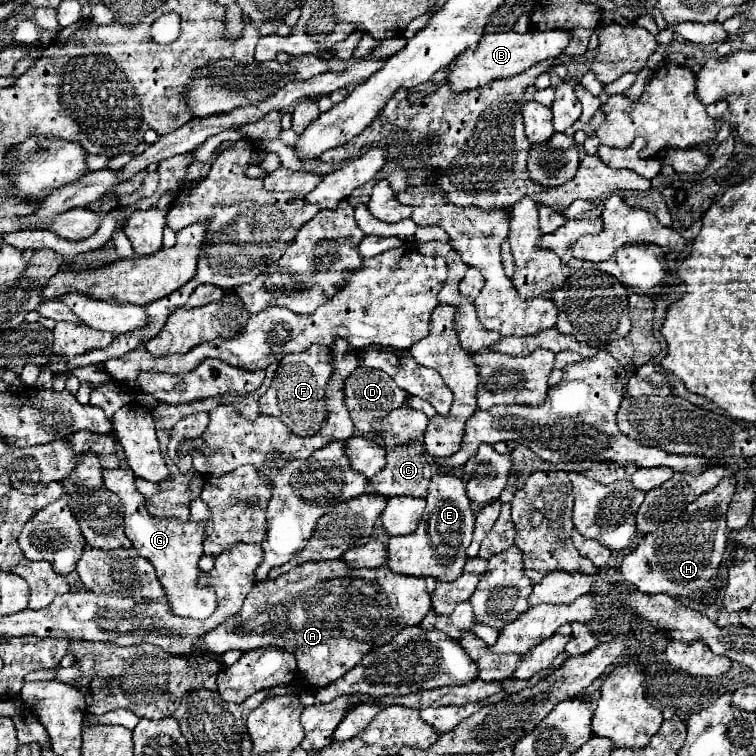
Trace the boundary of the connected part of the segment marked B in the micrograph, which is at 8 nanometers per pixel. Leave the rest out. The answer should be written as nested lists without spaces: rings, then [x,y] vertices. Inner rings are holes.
[[[529,30],[525,34],[519,34],[519,32],[485,34],[475,50],[469,50],[469,52],[461,54],[461,58],[457,58],[455,66],[449,68],[445,80],[455,94],[469,92],[479,86],[485,86],[493,80],[511,78],[515,74],[521,74],[541,60],[555,58],[565,50],[567,44],[569,44],[569,34],[565,34],[563,30],[547,30],[547,32],[531,32]]]

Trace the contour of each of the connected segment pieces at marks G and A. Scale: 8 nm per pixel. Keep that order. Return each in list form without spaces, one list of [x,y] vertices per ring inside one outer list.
[[[125,468],[103,470],[105,488],[115,492],[123,504],[125,516],[125,534],[139,550],[139,556],[149,560],[157,572],[157,578],[165,592],[169,594],[169,608],[177,616],[189,618],[209,618],[215,610],[215,594],[207,586],[197,586],[197,578],[201,574],[197,562],[203,556],[203,532],[205,522],[177,522],[177,520],[159,520],[147,514],[145,510],[145,496],[141,496],[135,488],[135,474]]]
[[[341,558],[325,562],[305,562],[281,574],[275,580],[265,580],[255,584],[247,594],[247,600],[237,616],[229,622],[223,622],[217,630],[205,634],[199,644],[203,650],[227,652],[227,650],[257,650],[267,646],[277,646],[289,650],[297,658],[297,666],[309,690],[325,688],[329,682],[335,682],[347,674],[369,650],[391,642],[403,628],[419,626],[421,618],[431,610],[431,598],[425,590],[425,578],[413,578],[395,574],[389,566],[379,568],[349,568]]]

